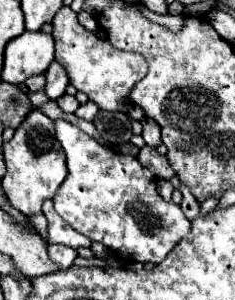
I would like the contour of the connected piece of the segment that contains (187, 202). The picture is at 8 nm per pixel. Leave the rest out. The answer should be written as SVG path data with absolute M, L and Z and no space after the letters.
M181 185L177 189L179 189L183 196L180 206L186 217L193 221L200 213L200 203L185 185Z

